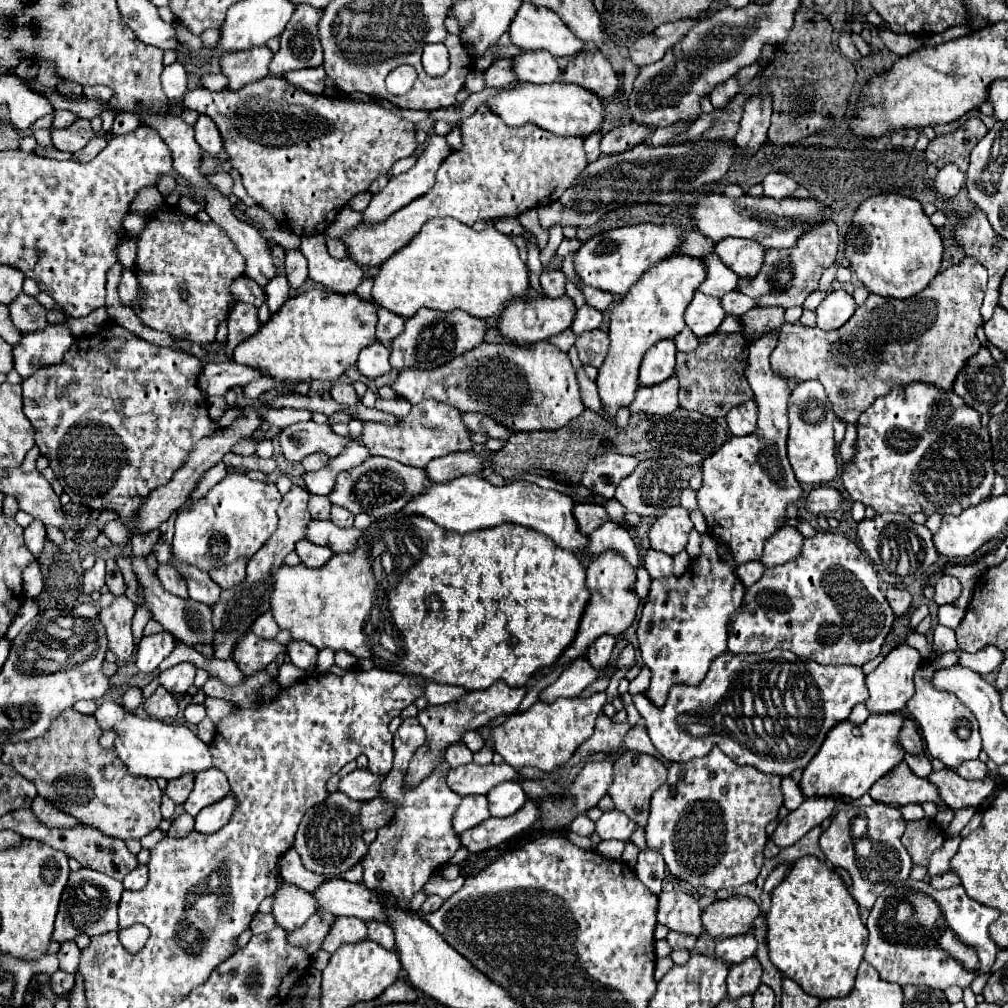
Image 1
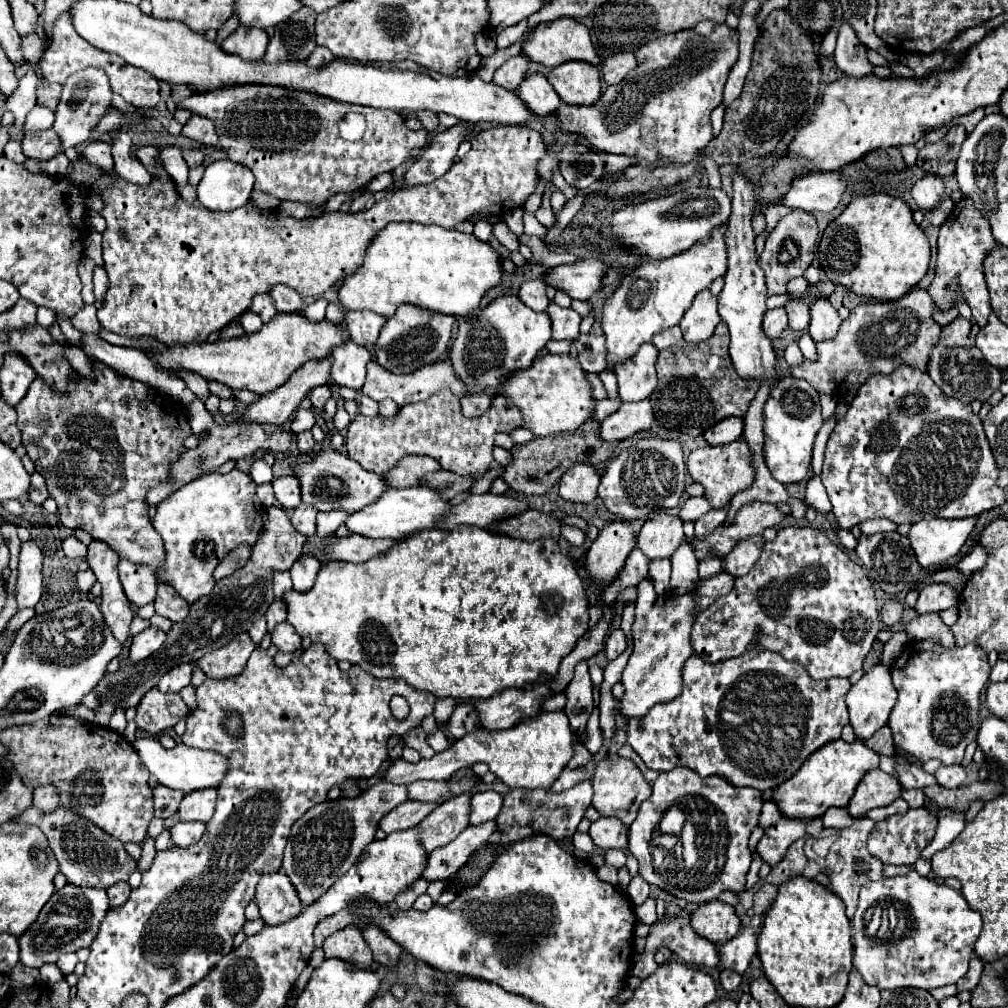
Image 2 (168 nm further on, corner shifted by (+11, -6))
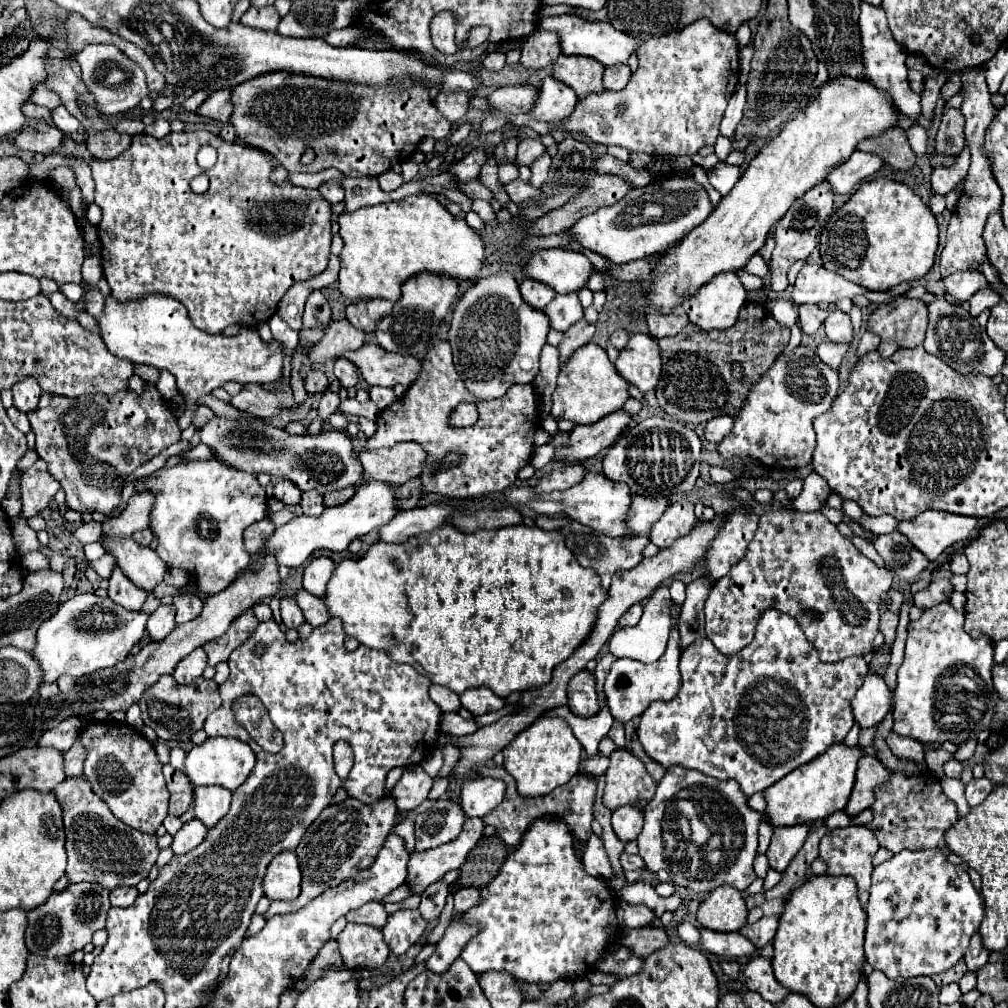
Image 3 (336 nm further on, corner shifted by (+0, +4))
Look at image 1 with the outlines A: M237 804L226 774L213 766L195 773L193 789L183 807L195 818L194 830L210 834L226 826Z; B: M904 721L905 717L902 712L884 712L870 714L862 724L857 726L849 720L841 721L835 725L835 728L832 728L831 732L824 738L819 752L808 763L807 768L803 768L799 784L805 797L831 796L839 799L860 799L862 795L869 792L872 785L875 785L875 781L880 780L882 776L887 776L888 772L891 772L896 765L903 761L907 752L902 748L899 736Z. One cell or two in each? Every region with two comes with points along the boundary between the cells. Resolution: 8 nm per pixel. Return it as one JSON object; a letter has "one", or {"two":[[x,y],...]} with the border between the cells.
{"A":{"two":[[230,791],[217,801],[204,806],[195,817]]},"B":"one"}

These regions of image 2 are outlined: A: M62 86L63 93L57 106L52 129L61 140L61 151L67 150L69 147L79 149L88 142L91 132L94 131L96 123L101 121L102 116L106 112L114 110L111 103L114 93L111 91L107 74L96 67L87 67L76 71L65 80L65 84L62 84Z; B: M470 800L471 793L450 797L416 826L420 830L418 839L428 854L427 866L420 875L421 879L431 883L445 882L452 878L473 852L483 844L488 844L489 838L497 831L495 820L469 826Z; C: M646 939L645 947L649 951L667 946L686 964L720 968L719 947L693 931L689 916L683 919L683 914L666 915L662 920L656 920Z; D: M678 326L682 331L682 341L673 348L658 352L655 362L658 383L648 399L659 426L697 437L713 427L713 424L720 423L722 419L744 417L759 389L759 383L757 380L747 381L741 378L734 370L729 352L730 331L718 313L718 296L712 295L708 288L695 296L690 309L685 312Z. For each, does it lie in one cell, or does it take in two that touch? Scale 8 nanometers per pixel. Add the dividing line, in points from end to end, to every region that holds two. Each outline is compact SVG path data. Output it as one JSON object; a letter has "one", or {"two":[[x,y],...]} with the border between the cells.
{"A":"one","B":{"two":[[470,826],[467,826],[449,842],[428,854]]},"C":"one","D":{"two":[[722,320],[703,341],[688,342],[682,340]]}}

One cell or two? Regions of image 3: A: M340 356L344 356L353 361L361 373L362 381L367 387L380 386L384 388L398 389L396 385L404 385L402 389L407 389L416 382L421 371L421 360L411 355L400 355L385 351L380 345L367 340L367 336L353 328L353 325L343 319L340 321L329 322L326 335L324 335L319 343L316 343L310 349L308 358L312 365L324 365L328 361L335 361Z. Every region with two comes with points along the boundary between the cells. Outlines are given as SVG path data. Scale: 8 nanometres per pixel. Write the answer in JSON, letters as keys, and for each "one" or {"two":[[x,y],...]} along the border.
{"A":{"two":[[367,340],[355,348],[343,355]]}}

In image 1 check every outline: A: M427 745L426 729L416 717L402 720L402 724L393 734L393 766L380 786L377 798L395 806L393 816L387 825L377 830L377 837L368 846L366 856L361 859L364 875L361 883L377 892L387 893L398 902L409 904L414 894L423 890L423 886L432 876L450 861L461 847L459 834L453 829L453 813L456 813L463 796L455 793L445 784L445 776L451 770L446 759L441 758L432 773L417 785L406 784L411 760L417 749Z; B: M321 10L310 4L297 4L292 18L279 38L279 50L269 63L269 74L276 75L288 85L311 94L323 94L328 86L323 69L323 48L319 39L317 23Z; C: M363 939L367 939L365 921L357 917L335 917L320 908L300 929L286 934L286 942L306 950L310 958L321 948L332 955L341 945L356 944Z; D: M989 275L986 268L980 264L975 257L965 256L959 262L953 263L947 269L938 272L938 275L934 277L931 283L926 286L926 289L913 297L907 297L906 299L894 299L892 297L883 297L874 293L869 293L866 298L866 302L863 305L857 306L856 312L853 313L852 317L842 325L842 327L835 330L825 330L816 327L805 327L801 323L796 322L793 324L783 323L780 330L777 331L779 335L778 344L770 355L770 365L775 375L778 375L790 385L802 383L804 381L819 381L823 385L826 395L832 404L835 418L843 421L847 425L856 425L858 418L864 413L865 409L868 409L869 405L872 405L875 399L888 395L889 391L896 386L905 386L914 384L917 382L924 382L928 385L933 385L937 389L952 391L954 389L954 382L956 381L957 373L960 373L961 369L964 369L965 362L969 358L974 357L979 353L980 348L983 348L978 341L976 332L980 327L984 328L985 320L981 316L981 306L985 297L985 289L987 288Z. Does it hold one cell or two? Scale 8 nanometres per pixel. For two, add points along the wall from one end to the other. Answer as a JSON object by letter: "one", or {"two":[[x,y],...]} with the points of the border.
{"A":"one","B":{"two":[[322,66],[302,67],[276,75]]},"C":{"two":[[335,917],[326,936],[322,940],[321,947]]},"D":"one"}

